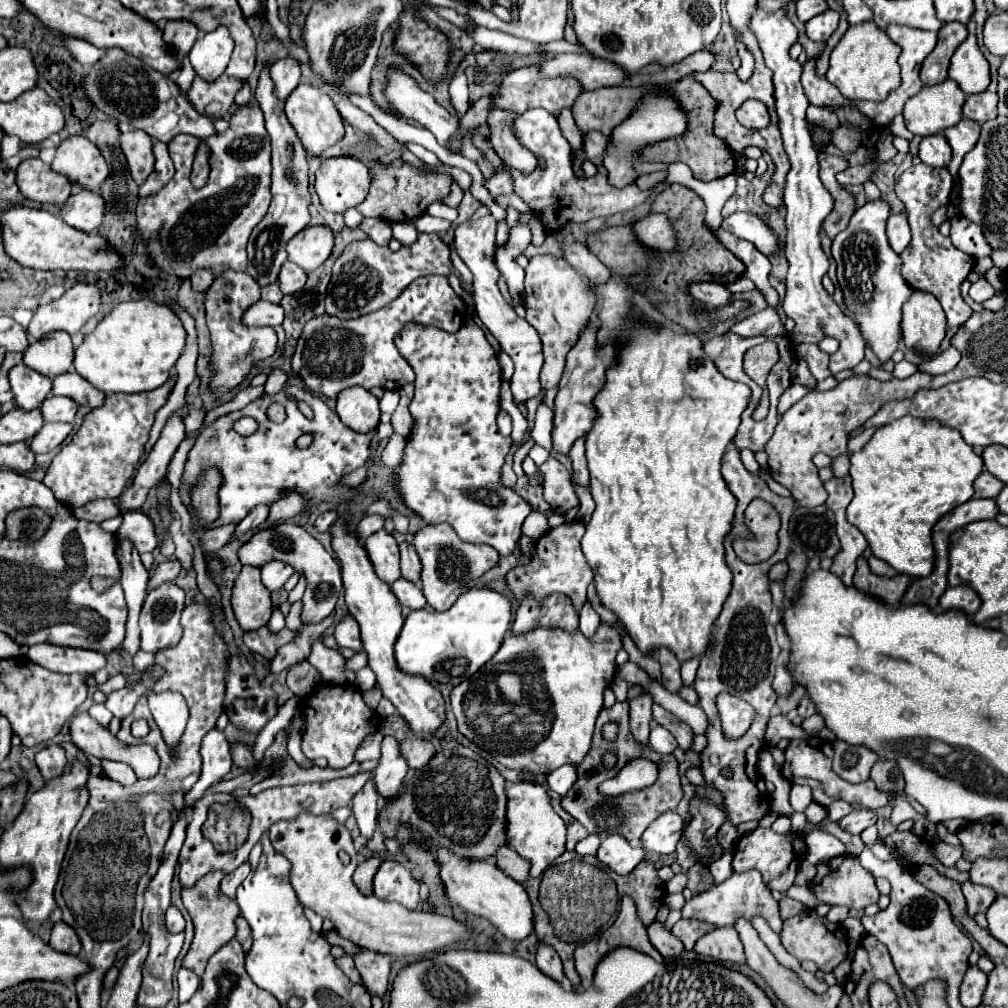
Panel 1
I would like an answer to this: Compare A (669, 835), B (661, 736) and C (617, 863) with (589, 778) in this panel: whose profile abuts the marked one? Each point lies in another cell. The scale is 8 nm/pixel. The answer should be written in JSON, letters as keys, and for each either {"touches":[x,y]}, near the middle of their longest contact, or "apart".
{"A":{"touches":[654,820]},"B":{"touches":[657,751]},"C":{"touches":[617,834]}}

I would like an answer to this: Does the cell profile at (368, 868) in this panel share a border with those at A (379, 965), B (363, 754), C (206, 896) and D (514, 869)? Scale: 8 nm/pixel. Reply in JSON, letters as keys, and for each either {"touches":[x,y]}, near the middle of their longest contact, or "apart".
{"A":"apart","B":"apart","C":"apart","D":"apart"}

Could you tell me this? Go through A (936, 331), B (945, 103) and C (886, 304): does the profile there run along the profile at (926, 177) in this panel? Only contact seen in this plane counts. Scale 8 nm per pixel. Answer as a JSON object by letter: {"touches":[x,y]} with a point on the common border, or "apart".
{"A":{"touches":[937,300]},"B":"apart","C":{"touches":[902,274]}}

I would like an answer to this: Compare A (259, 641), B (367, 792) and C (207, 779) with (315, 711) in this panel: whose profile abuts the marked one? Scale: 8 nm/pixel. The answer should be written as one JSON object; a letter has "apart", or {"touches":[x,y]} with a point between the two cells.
{"A":"apart","B":"apart","C":"apart"}

